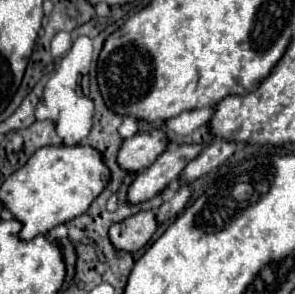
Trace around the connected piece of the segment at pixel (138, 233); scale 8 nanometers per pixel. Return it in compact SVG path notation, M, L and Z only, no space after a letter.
M144 210L144 212L132 214L130 218L126 218L122 222L112 224L110 240L118 250L136 252L148 244L148 240L156 232L156 228L158 228L156 214L152 210Z

